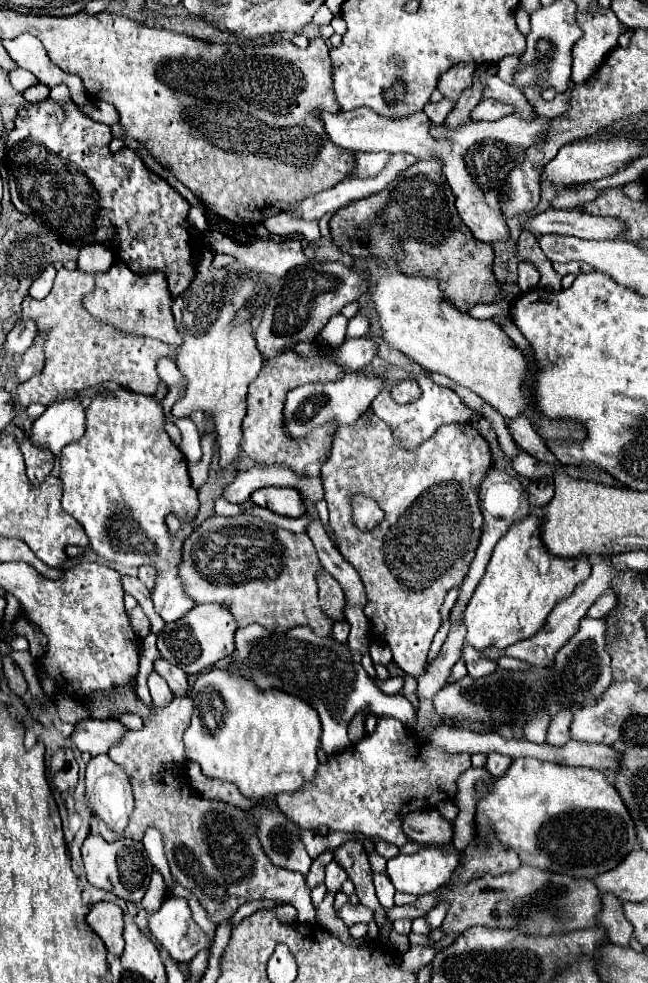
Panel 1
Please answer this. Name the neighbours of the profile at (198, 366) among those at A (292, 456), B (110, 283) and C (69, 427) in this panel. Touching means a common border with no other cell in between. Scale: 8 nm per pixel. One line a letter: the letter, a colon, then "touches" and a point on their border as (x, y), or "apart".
A: touches (246, 407)
B: touches (175, 325)
C: apart

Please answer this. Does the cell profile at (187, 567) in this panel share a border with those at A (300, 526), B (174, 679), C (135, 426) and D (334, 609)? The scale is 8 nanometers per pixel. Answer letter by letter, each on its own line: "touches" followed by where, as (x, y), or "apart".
A: touches (272, 524)
B: apart
C: touches (178, 572)
D: touches (318, 600)

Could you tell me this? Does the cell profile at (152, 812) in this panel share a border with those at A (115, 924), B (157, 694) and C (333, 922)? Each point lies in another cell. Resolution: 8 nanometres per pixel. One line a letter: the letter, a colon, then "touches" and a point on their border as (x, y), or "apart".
A: apart
B: touches (166, 704)
C: touches (316, 915)

